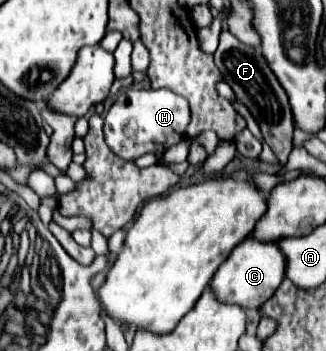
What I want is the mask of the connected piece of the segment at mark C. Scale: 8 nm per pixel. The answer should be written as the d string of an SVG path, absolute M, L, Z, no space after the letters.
M247 239L241 241L221 263L209 289L221 303L239 305L243 309L259 309L275 293L275 289L281 285L283 279L285 279L285 261L283 253L279 253L277 243L259 243Z

